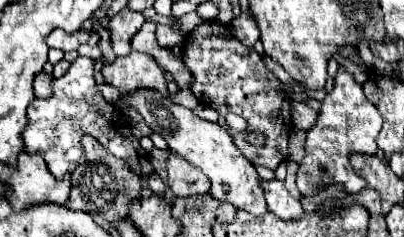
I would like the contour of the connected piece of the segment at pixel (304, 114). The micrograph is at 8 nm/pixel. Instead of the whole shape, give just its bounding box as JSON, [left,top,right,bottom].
[291,103,317,131]

